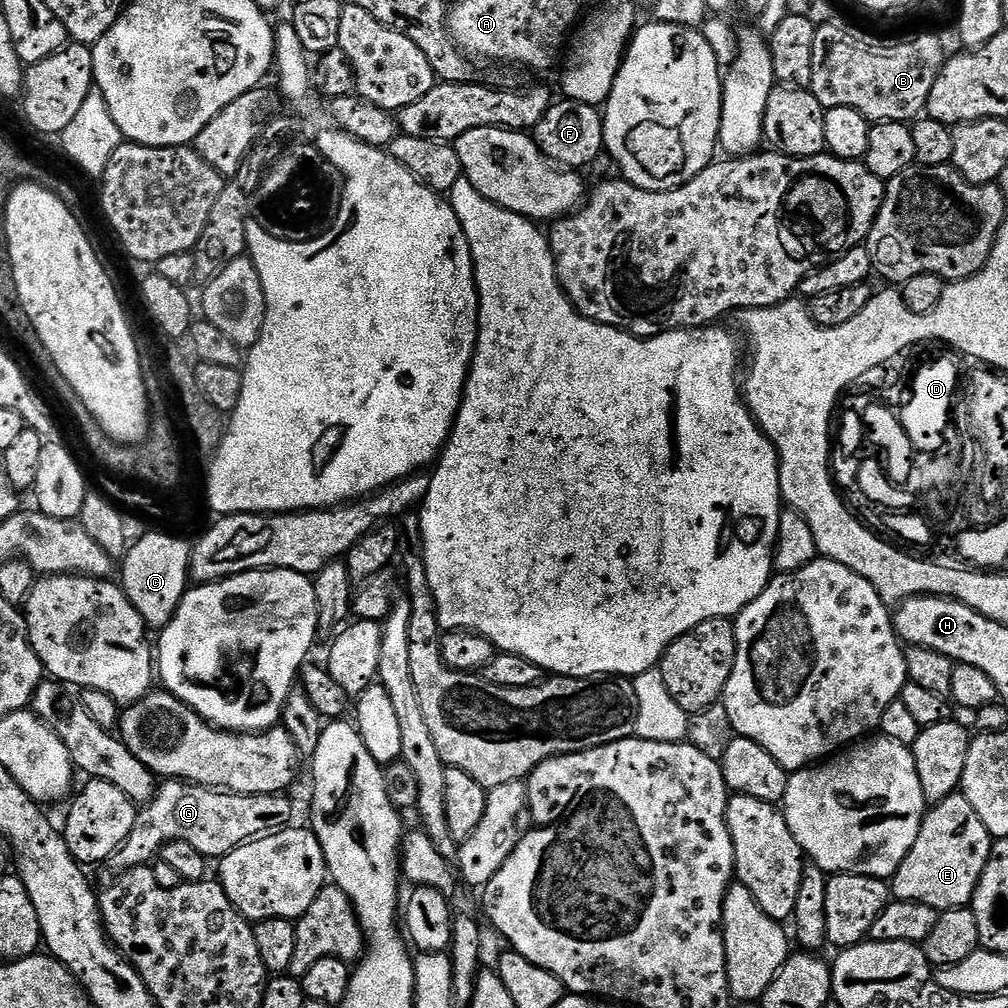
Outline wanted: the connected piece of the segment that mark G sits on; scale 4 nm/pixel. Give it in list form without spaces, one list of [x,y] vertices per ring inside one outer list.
[[[165,779],[156,789],[156,797],[137,811],[134,830],[130,830],[126,842],[112,856],[111,867],[127,870],[147,865],[159,857],[166,842],[175,840],[190,842],[194,850],[209,858],[229,856],[249,840],[289,827],[293,820],[292,804],[288,798],[284,794],[238,794],[204,788],[187,780]]]

